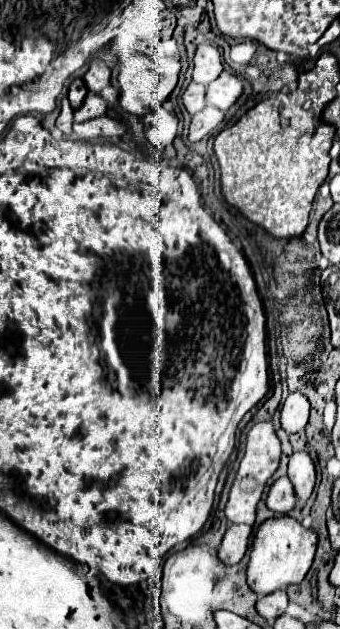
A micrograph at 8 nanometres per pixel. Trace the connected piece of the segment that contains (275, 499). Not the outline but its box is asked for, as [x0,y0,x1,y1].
[267,476,295,514]

